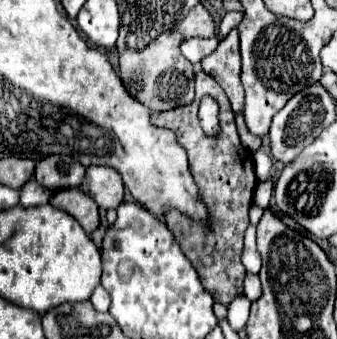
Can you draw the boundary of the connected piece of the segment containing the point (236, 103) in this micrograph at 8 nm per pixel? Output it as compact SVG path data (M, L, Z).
M232 29L212 51L202 59L202 71L214 77L220 87L226 91L232 111L242 113L244 109L244 89L240 83L240 47L238 47L238 31Z

